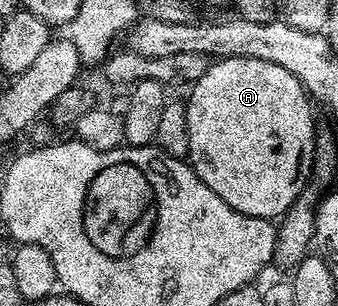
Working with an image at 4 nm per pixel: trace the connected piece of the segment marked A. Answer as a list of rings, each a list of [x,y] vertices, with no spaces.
[[[235,56],[234,58],[226,58],[225,60],[216,60],[209,63],[205,73],[192,82],[187,90],[189,90],[188,100],[186,99],[184,104],[186,138],[188,139],[186,159],[198,174],[198,178],[202,182],[206,182],[206,186],[210,186],[210,190],[214,190],[214,194],[218,194],[218,198],[222,198],[222,202],[226,202],[226,206],[238,210],[238,214],[275,221],[283,216],[284,213],[289,212],[293,202],[305,191],[306,185],[304,183],[309,183],[312,173],[312,158],[316,153],[316,133],[318,131],[318,126],[315,126],[316,118],[312,114],[313,101],[310,99],[309,92],[302,86],[299,78],[294,74],[290,74],[290,70],[286,70],[274,62],[262,62],[262,58],[238,58]]]

